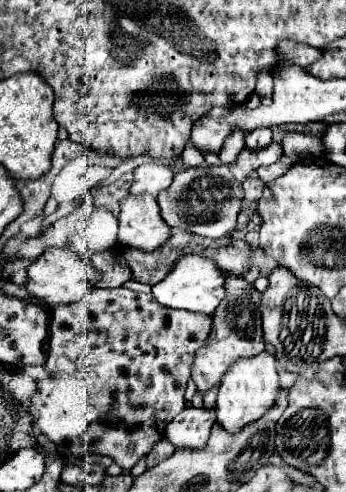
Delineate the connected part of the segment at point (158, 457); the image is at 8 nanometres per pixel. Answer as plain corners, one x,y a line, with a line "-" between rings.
161,440
159,444
155,444
155,448
151,450
151,456
147,456
147,468
157,466
161,460
169,458
175,452
175,448
171,448
171,444
167,444
167,440

